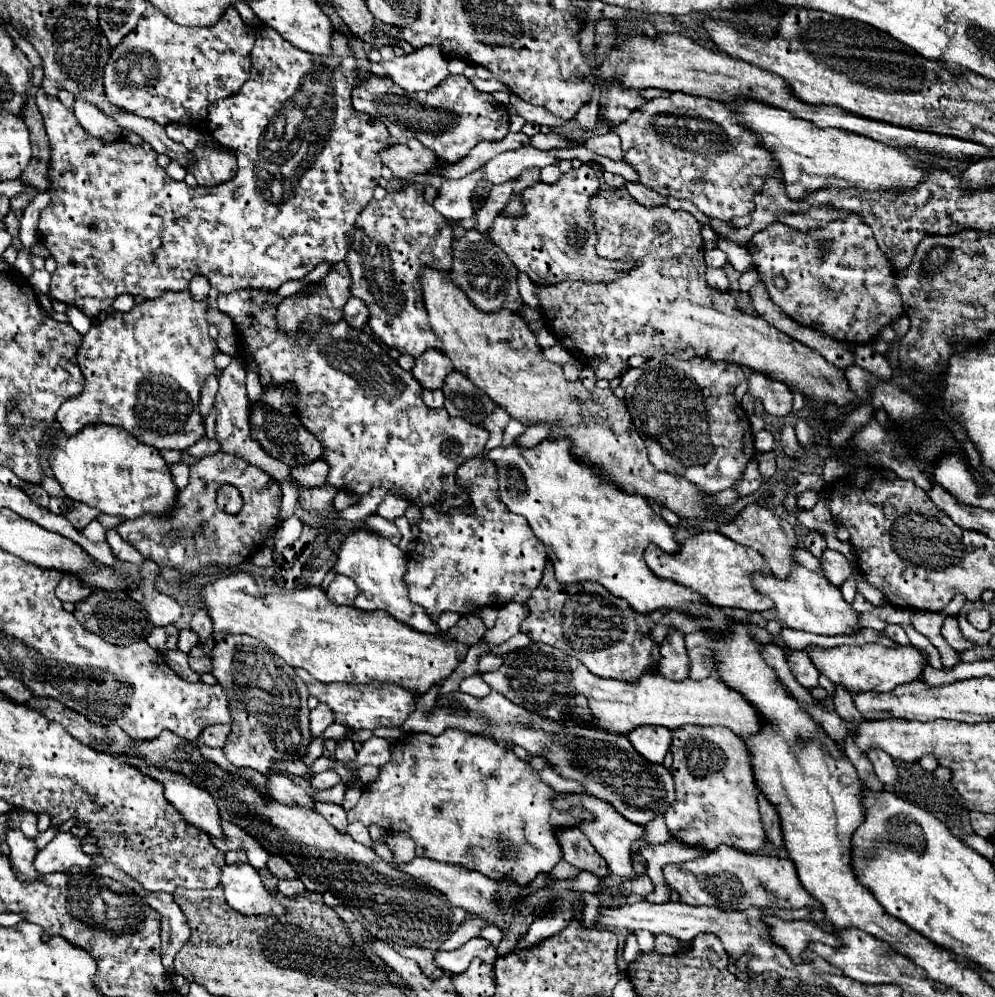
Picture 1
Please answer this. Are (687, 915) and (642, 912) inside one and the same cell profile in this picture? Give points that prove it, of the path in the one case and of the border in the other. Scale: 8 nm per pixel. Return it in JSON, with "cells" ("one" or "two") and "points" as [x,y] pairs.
{"cells":"one","points":[[666,917]]}

